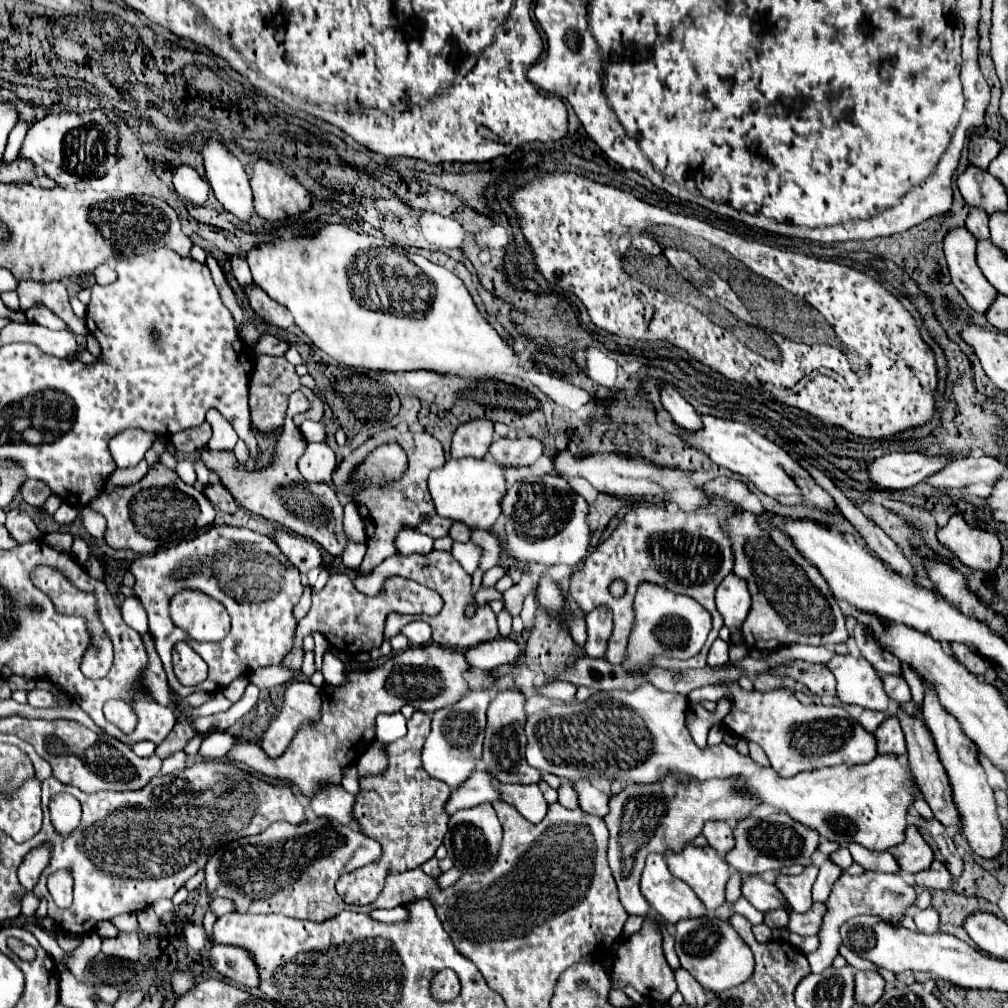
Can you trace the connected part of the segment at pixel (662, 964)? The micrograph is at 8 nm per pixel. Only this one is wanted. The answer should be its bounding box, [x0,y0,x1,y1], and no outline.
[613,921,677,1003]

